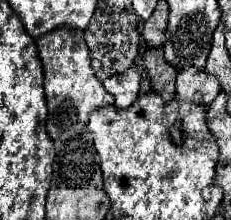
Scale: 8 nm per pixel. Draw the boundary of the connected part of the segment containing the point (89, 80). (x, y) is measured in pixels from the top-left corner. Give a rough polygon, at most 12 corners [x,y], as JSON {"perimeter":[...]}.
{"perimeter":[[83,31],[35,39],[45,71],[47,133],[77,135],[113,103]]}

